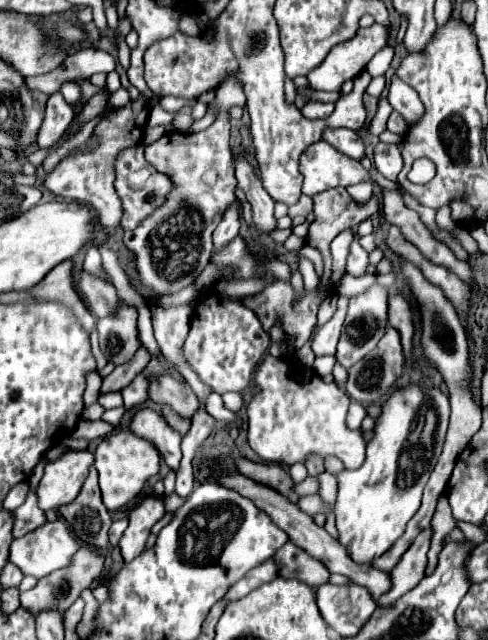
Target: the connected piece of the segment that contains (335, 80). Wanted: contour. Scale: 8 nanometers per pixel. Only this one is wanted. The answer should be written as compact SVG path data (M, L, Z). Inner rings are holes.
M374 24L370 28L360 28L358 34L354 36L354 40L350 40L350 42L346 42L342 46L334 46L334 50L330 50L330 54L322 62L322 66L316 66L314 70L310 70L310 74L308 74L310 86L316 88L316 90L340 92L342 84L346 80L356 78L366 68L366 64L374 58L374 54L378 50L382 50L384 46L388 46L388 28L384 24Z

